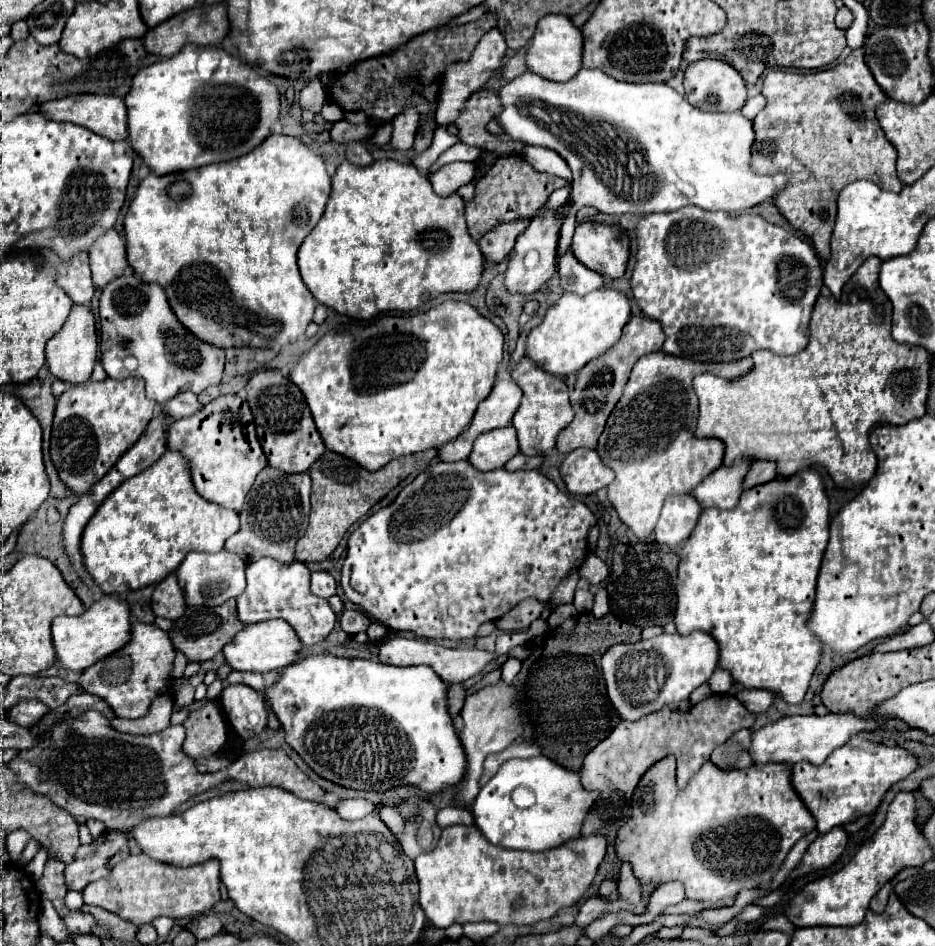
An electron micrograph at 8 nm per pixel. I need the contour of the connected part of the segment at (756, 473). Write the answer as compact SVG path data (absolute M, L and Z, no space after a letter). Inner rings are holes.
M757 460L747 478L745 478L745 488L753 488L753 486L759 486L759 484L765 484L765 482L771 482L777 478L777 462L769 462L769 460Z

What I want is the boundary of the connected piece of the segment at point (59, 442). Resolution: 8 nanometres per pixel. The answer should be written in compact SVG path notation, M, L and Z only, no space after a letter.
M141 378L85 382L65 390L55 408L51 460L61 482L77 496L87 494L113 464L139 440L155 414L157 402L145 396L145 382Z

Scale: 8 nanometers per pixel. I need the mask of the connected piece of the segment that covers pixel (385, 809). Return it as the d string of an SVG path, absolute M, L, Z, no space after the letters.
M379 806L379 816L381 816L381 820L387 824L387 828L395 836L401 836L401 832L405 828L405 820L403 820L403 816L395 808L391 808L391 806Z

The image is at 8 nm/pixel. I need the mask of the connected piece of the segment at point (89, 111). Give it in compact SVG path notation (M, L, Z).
M97 94L67 96L67 98L45 102L41 106L41 114L51 120L57 120L57 122L71 122L71 124L83 126L113 142L127 138L127 108L125 108L123 98L117 98L117 96L97 96Z

